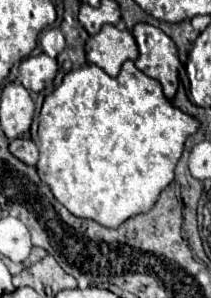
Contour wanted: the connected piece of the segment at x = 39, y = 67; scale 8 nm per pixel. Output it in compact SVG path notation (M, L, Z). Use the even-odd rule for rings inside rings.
M46 53L30 55L20 63L20 81L26 89L40 93L46 85L54 81L56 71L58 71L56 59L48 57Z

